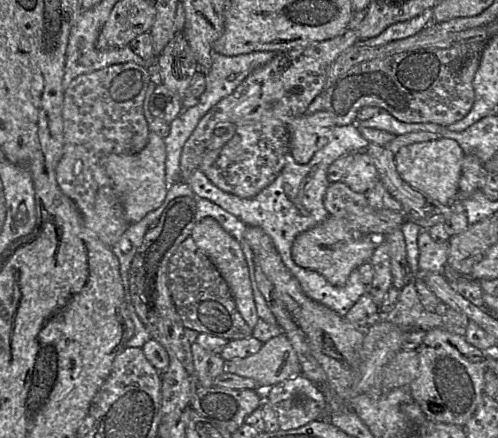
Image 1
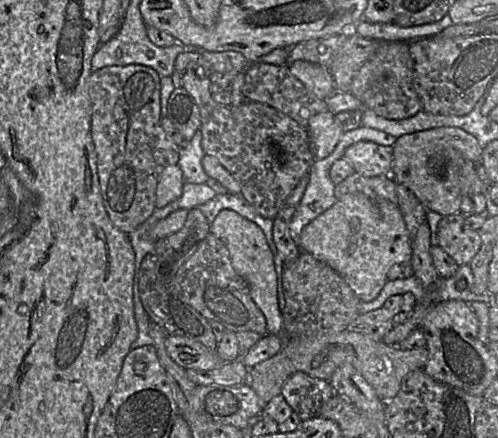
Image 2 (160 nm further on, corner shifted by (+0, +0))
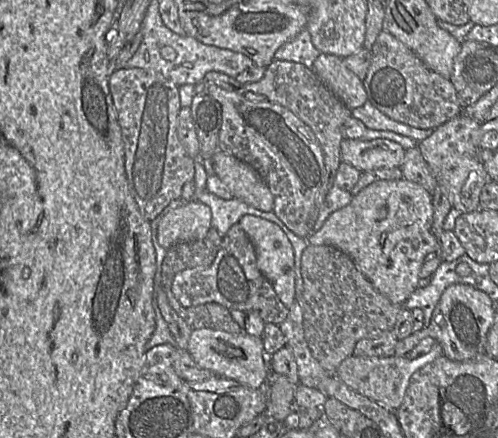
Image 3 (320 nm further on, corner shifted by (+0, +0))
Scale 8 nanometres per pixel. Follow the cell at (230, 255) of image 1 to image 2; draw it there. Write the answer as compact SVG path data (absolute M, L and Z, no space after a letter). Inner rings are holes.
M221 210L209 225L210 234L227 247L236 273L249 285L251 297L266 319L267 334L281 335L284 323L278 300L279 280L275 266L275 254L262 229L254 222L232 210Z

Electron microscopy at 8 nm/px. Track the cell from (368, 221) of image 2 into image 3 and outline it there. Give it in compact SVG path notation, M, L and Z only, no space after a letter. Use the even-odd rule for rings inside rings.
M403 178L380 180L363 188L347 206L330 214L322 227L305 240L308 245L329 245L347 254L376 290L393 304L402 305L420 287L420 271L426 259L440 257L440 244L432 232L432 221L432 195L423 186Z

